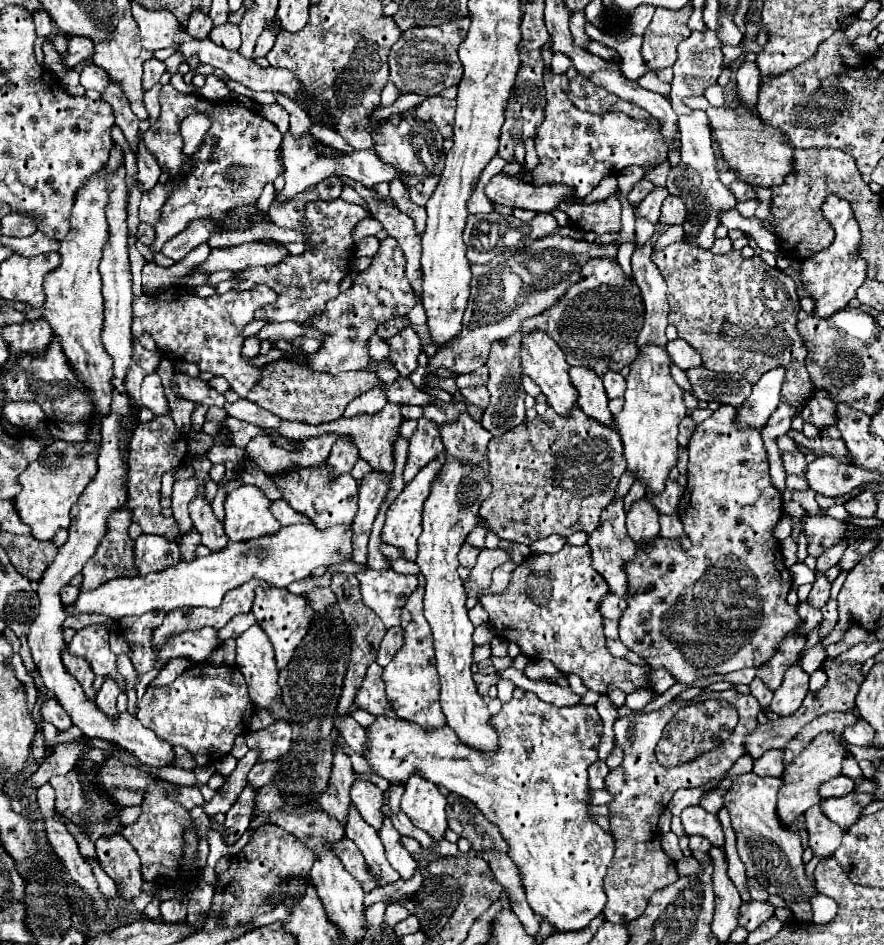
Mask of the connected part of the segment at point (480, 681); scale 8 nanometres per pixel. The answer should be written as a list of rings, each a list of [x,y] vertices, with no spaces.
[[[475,673],[473,679],[475,679],[475,683],[477,683],[477,691],[481,693],[481,697],[485,697],[487,691],[489,691],[489,687],[497,685],[499,675],[497,675],[497,673],[493,673],[493,675],[481,675],[481,673]]]

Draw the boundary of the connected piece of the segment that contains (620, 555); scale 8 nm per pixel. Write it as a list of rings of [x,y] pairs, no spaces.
[[[613,499],[613,503],[609,503],[609,507],[601,513],[601,523],[599,527],[589,535],[587,539],[589,547],[591,547],[591,555],[593,555],[593,567],[603,575],[603,579],[609,583],[609,589],[613,595],[621,597],[621,599],[629,599],[631,591],[629,591],[629,583],[627,583],[627,573],[625,573],[625,565],[635,557],[637,547],[633,543],[633,539],[629,539],[627,535],[627,527],[625,527],[625,509],[623,509],[623,499]]]

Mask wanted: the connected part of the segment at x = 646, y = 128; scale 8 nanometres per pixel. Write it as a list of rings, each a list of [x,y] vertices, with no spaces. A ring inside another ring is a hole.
[[[545,75],[545,121],[541,123],[535,149],[539,165],[531,171],[531,185],[567,185],[575,197],[589,195],[605,175],[615,175],[629,165],[655,165],[667,159],[667,147],[657,131],[657,121],[635,121],[625,113],[587,113],[579,111],[569,99],[567,75]]]

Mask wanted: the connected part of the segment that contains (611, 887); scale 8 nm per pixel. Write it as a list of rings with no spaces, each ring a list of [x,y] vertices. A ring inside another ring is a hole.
[[[735,689],[723,691],[723,699],[739,705],[739,723],[731,735],[721,747],[709,751],[707,755],[701,755],[699,759],[685,763],[681,767],[663,767],[659,765],[655,757],[655,747],[661,739],[661,733],[665,725],[671,721],[671,717],[680,708],[690,704],[691,701],[669,701],[665,707],[651,711],[651,713],[631,713],[627,717],[621,717],[615,721],[615,745],[623,749],[625,757],[623,763],[611,771],[605,779],[607,791],[613,793],[613,801],[609,803],[611,809],[611,831],[615,831],[615,855],[609,863],[603,891],[607,895],[605,915],[611,923],[625,923],[637,919],[645,907],[649,905],[649,899],[655,891],[675,883],[679,879],[675,861],[671,861],[665,851],[661,849],[661,840],[657,833],[657,819],[665,811],[667,803],[671,801],[673,793],[679,787],[705,787],[713,779],[723,779],[727,771],[733,767],[733,763],[743,755],[745,749],[745,737],[759,727],[757,715],[761,713],[761,707],[753,695],[741,695]],[[629,727],[635,729],[635,735],[629,737]]]

